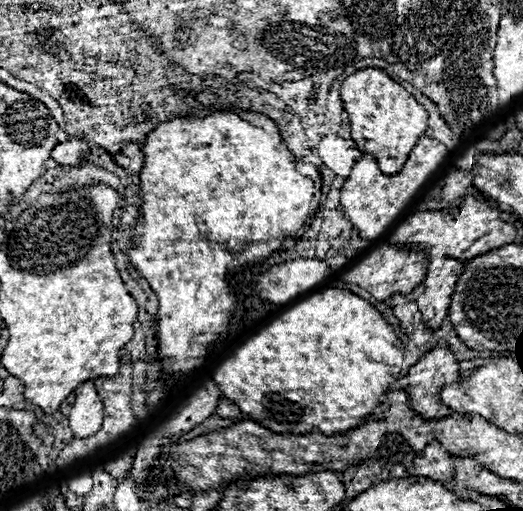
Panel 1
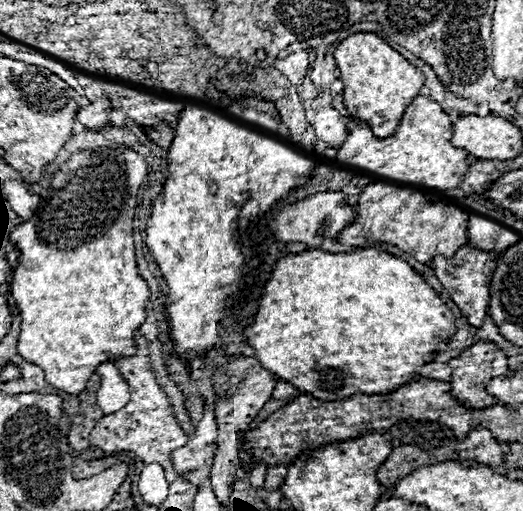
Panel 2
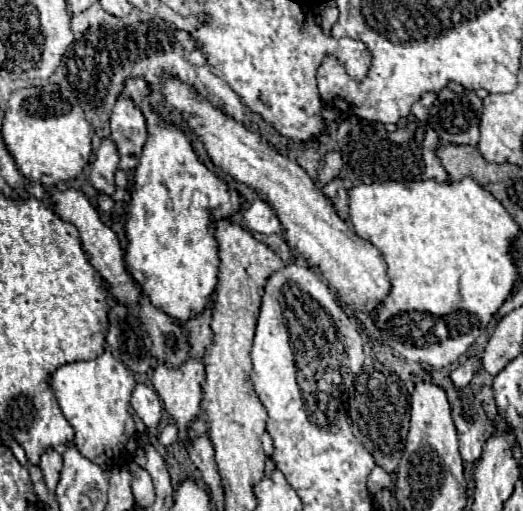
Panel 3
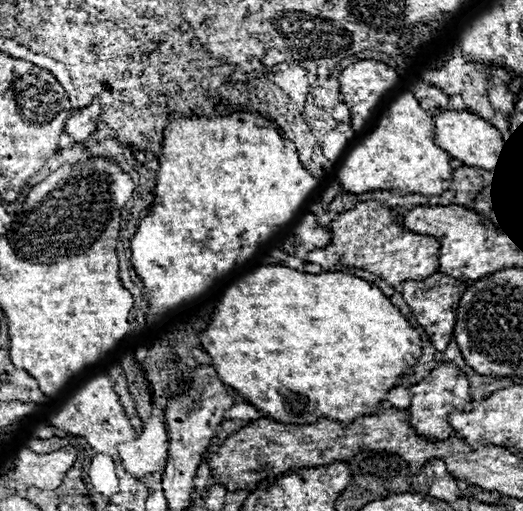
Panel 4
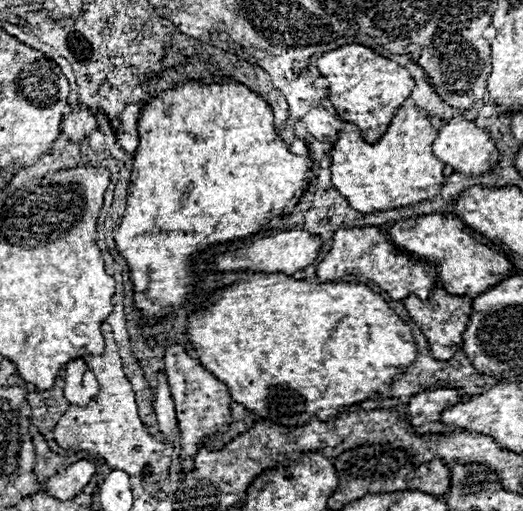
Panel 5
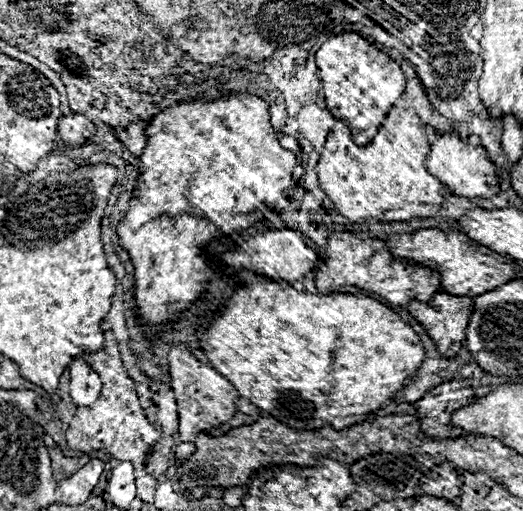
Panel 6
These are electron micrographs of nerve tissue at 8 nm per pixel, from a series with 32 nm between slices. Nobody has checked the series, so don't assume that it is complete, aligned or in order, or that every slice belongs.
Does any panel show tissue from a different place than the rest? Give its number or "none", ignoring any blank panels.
3

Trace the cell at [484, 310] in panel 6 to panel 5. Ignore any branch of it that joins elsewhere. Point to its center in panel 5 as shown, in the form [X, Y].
[519, 329]

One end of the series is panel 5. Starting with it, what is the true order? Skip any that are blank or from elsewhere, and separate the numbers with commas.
5, 6, 1, 2, 4

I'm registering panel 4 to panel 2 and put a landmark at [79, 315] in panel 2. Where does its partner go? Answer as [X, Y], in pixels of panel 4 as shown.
[68, 324]

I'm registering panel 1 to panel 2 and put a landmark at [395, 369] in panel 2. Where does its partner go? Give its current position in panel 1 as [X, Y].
[355, 411]

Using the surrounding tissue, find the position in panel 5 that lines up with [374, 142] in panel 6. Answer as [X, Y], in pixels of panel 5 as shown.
[386, 139]

